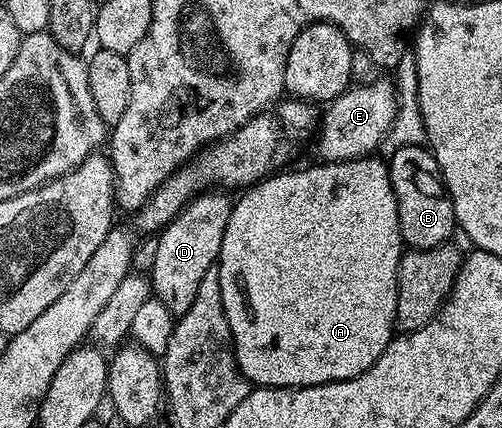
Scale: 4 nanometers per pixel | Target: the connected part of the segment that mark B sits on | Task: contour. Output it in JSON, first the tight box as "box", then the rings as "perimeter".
{"box":[389,146,457,249],"perimeter":[[[426,146],[397,149],[389,157],[389,170],[404,244],[411,249],[433,249],[448,242],[457,231],[455,210],[430,150]]]}

